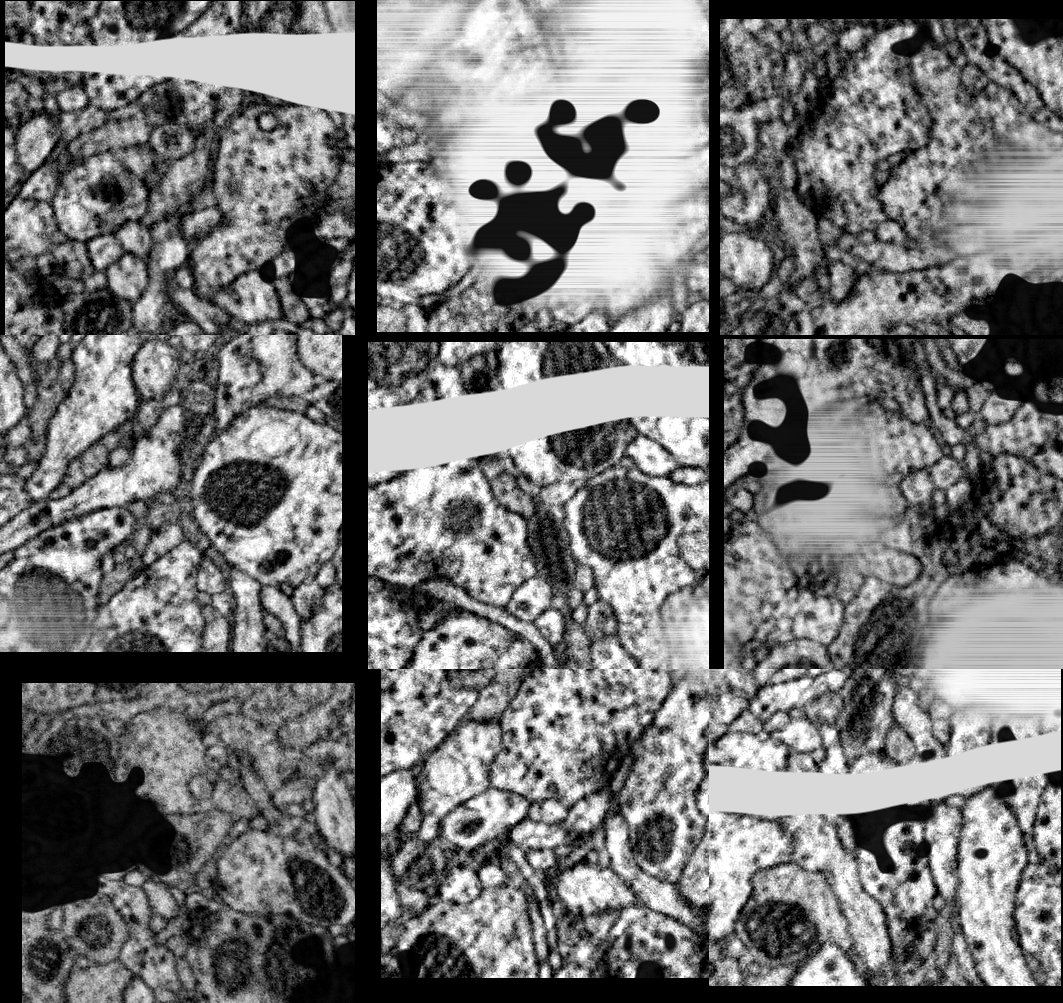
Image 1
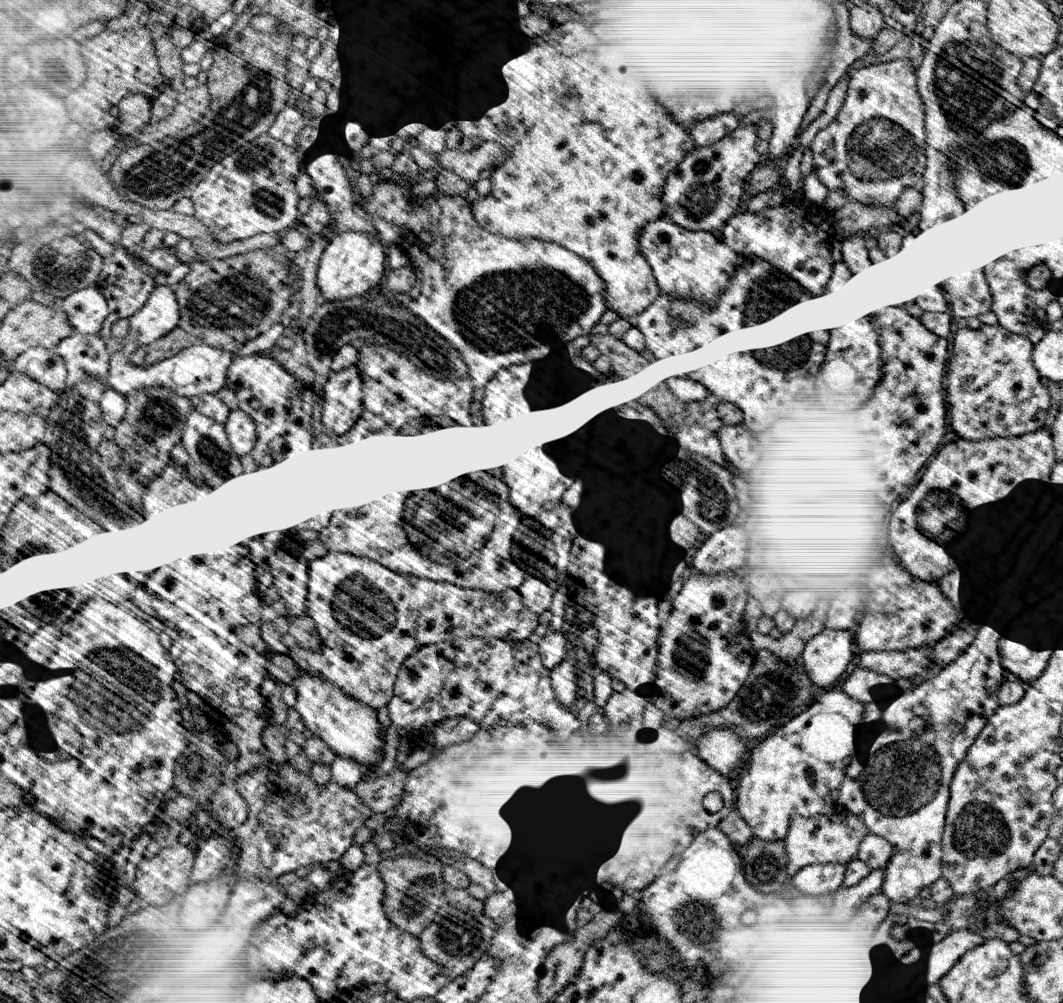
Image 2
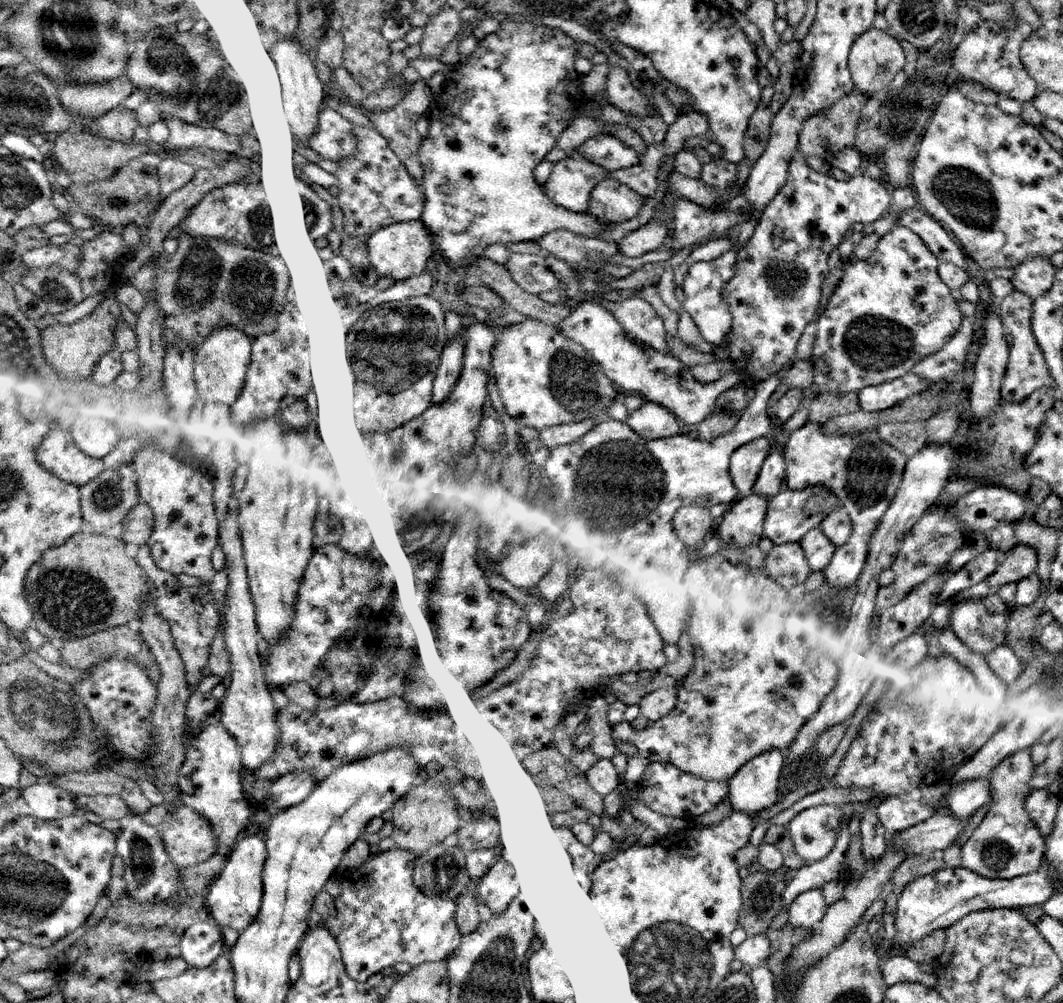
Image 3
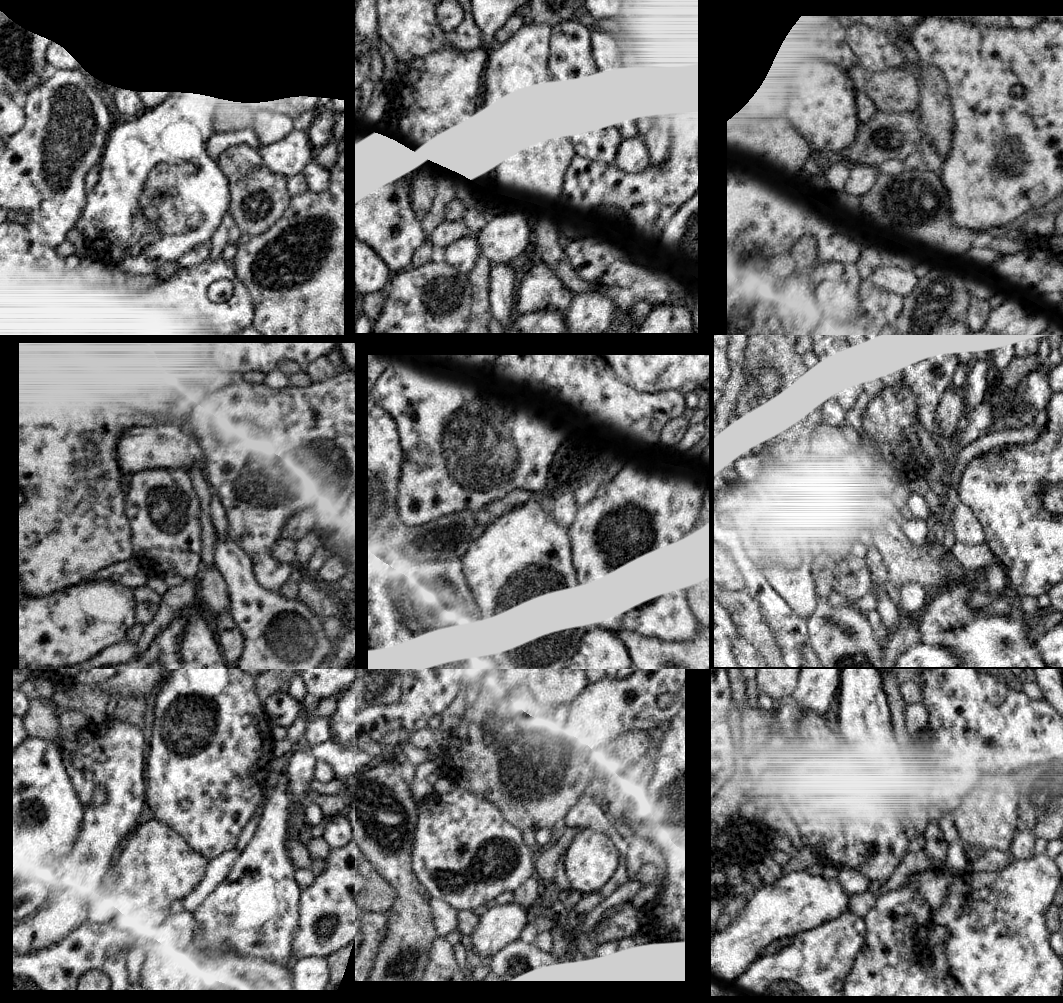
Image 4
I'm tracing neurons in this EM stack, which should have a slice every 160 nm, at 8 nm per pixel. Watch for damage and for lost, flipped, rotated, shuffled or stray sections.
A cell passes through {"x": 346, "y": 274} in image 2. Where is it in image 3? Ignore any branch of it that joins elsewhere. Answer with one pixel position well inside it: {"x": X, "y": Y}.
{"x": 400, "y": 251}

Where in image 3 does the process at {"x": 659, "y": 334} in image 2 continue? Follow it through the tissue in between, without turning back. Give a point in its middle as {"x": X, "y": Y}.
{"x": 778, "y": 289}

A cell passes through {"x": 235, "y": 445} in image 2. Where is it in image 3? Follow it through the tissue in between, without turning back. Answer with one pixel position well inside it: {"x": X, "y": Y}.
{"x": 283, "y": 362}

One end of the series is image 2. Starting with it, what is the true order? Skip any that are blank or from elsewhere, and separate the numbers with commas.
2, 4, 1, 3

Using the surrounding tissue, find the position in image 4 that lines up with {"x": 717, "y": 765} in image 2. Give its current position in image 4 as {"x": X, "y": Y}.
{"x": 449, "y": 73}

